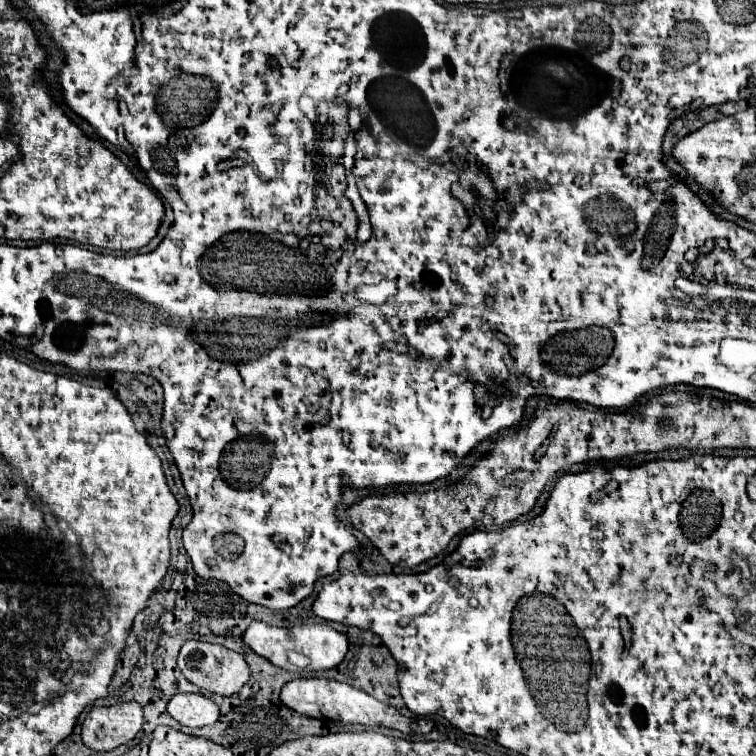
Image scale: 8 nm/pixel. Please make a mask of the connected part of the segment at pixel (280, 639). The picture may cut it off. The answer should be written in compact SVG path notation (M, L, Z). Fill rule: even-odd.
M252 621L250 627L246 629L246 633L242 635L242 639L260 657L268 659L272 665L282 667L286 671L326 671L326 669L336 667L344 659L344 655L348 653L348 639L328 625L298 625L292 629L280 629L280 627L266 625L262 621ZM290 651L298 651L298 653L306 655L310 659L308 665L304 669L292 665L288 661Z

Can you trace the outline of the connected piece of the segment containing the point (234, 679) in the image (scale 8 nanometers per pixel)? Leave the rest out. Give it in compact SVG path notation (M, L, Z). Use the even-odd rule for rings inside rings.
M194 639L186 641L186 645L180 649L178 669L198 689L208 691L208 693L216 693L216 695L224 695L224 697L238 693L242 689L242 685L250 679L250 669L248 669L248 665L240 653L230 651L222 645L194 641Z

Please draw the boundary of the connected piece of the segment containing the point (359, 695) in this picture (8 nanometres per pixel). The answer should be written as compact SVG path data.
M294 679L282 687L280 699L286 707L294 709L296 713L308 715L308 717L318 717L318 719L332 719L332 721L342 721L342 723L360 723L360 725L382 725L390 729L398 729L402 733L412 731L412 719L400 715L396 707L390 707L388 703L382 703L368 693L354 689L346 683L338 683L332 679Z

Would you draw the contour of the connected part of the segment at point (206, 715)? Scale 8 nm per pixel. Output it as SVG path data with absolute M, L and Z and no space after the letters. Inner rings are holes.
M178 693L168 701L166 711L186 727L214 725L220 717L218 705L200 693Z

